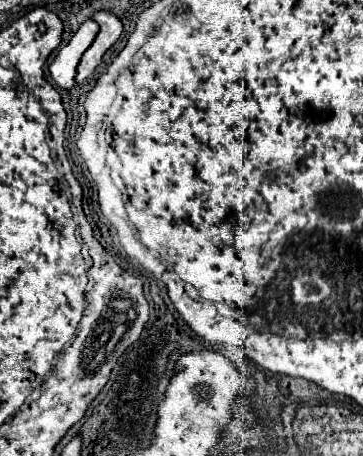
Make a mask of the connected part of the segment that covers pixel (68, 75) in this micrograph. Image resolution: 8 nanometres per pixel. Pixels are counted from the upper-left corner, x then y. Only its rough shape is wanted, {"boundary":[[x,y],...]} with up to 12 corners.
{"boundary":[[89,18],[49,66],[59,88],[75,84],[77,64],[99,26]]}

